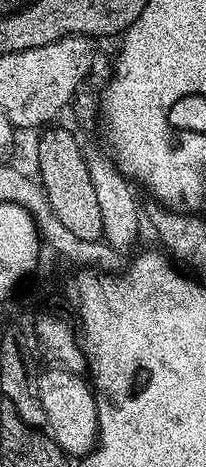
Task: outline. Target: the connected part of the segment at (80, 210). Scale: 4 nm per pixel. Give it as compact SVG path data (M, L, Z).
M50 126L40 132L41 140L37 143L37 167L41 170L39 182L45 189L51 209L59 217L59 221L63 221L63 225L67 225L67 229L75 233L75 237L100 240L103 218L99 213L98 198L95 197L95 188L88 172L86 152L81 152L76 137L67 128L57 126Z

